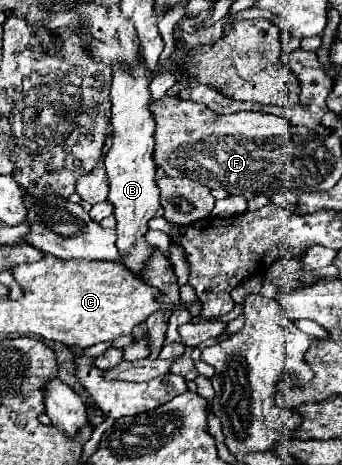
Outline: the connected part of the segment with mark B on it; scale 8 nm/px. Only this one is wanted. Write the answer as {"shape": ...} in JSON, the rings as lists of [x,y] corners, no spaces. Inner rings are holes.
{"shape":[[[118,65],[112,73],[112,147],[106,155],[106,175],[108,175],[108,201],[114,207],[116,217],[116,247],[122,253],[120,263],[134,271],[134,275],[142,277],[142,265],[150,259],[150,245],[144,241],[144,233],[148,231],[148,221],[160,209],[158,187],[156,187],[156,163],[152,159],[154,149],[154,117],[150,113],[150,79],[148,77],[132,77],[128,67]]]}

